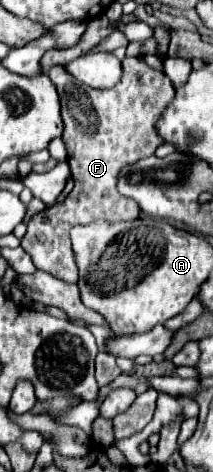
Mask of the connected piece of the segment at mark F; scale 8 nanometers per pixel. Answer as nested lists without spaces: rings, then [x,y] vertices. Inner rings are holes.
[[[126,57],[122,61],[122,79],[112,87],[112,89],[92,89],[86,87],[84,83],[78,83],[66,75],[64,67],[52,67],[48,71],[48,77],[56,85],[56,91],[60,95],[60,105],[62,105],[62,119],[64,119],[64,135],[62,141],[66,143],[68,149],[68,165],[72,171],[72,181],[74,189],[66,197],[62,205],[48,207],[44,213],[38,213],[32,217],[28,223],[28,233],[22,239],[24,251],[32,257],[34,265],[40,271],[46,271],[66,283],[76,283],[78,281],[78,269],[74,263],[74,253],[70,247],[70,229],[74,225],[86,225],[96,219],[104,221],[134,221],[138,219],[138,205],[132,203],[132,199],[122,199],[118,195],[114,183],[118,181],[118,171],[126,163],[136,163],[142,157],[154,155],[156,147],[162,145],[162,139],[158,139],[158,133],[154,131],[154,119],[162,113],[162,107],[174,99],[174,87],[170,79],[162,71],[156,71],[144,63],[140,57]]]

